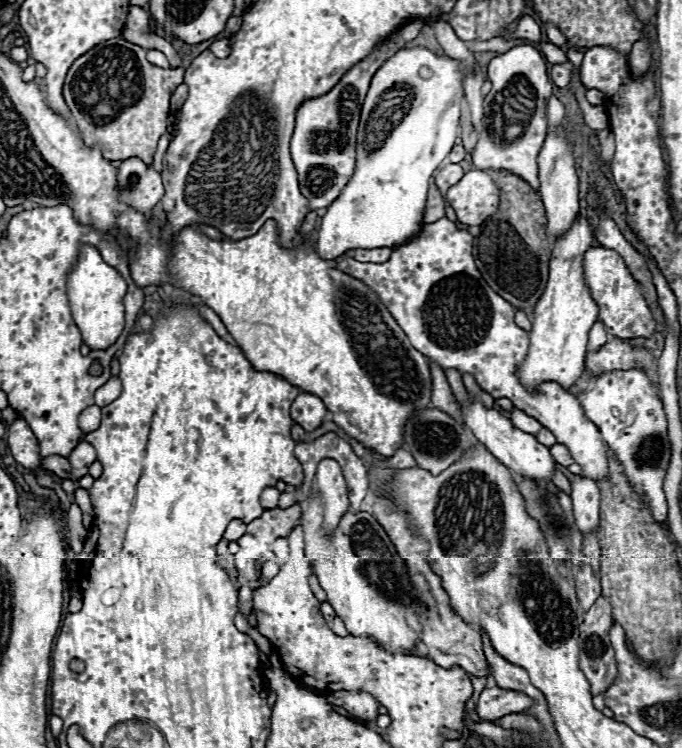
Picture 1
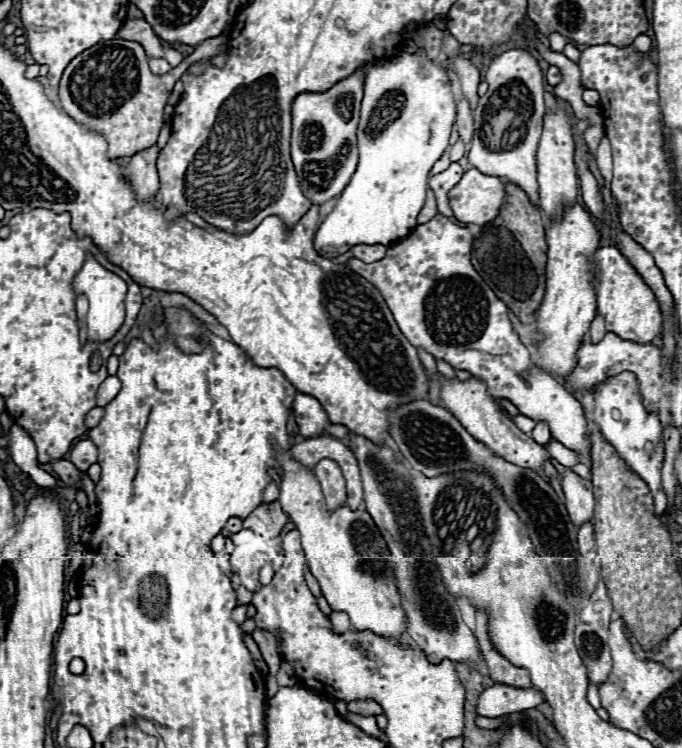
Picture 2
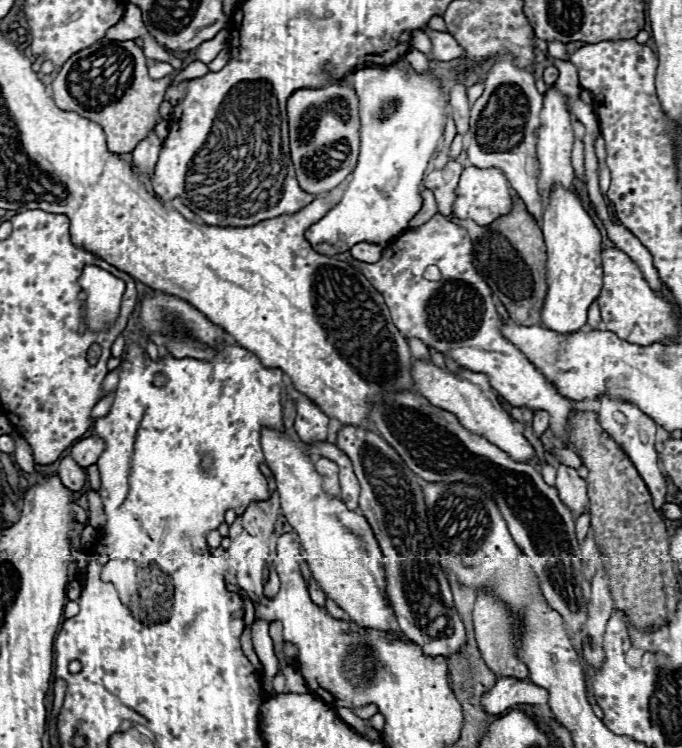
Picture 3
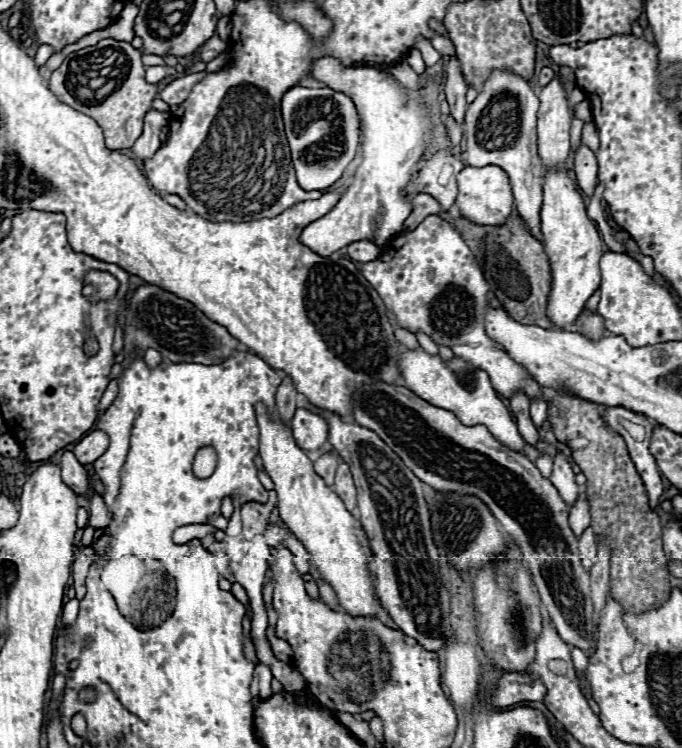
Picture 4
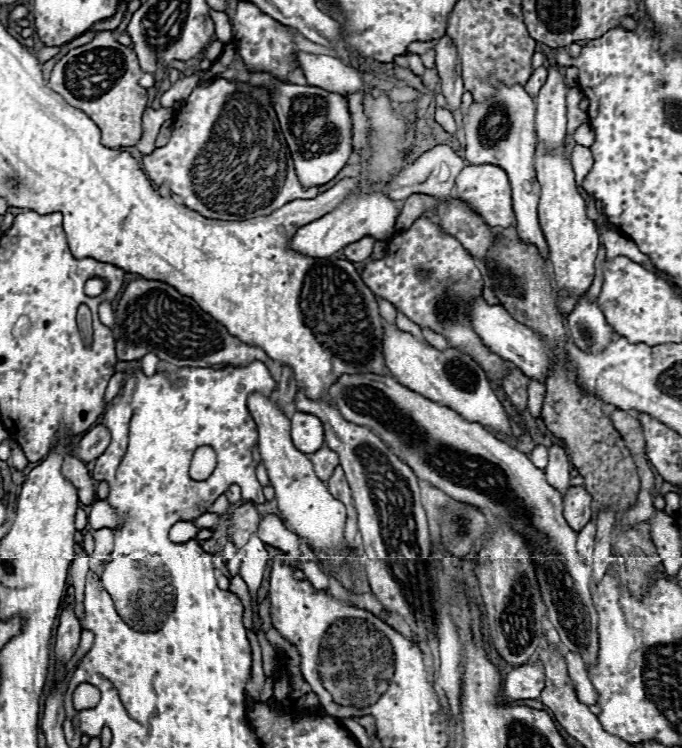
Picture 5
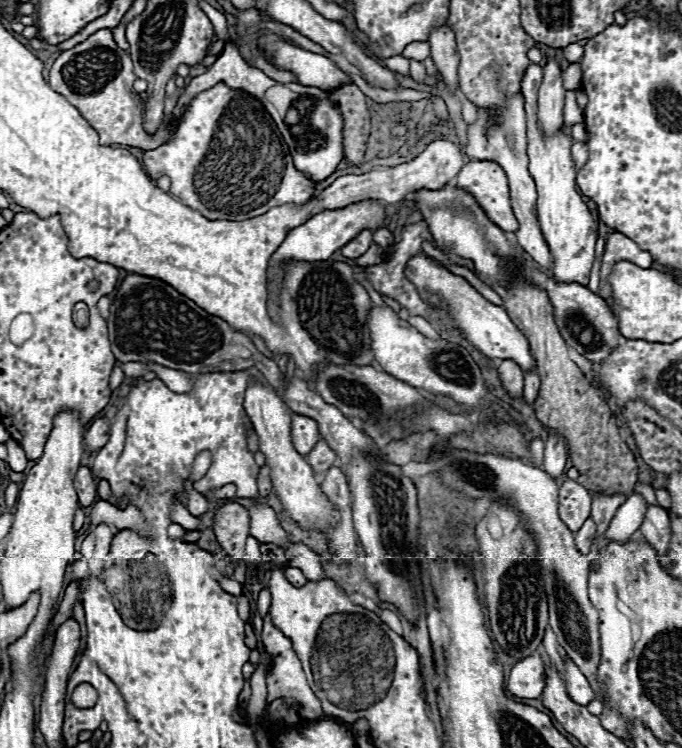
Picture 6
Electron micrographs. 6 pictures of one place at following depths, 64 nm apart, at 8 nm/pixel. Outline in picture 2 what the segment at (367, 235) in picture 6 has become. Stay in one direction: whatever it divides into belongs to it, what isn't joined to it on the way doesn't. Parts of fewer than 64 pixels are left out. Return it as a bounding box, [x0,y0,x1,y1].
[352,244,386,262]

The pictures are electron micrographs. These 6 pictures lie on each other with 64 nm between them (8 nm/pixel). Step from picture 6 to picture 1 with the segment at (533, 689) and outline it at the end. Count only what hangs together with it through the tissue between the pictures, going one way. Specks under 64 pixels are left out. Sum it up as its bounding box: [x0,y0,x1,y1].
[476,688,534,720]

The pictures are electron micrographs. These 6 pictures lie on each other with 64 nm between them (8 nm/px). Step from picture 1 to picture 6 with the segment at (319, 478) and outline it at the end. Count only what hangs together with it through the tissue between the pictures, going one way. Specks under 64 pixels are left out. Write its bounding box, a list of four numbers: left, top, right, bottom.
[306,438,336,472]

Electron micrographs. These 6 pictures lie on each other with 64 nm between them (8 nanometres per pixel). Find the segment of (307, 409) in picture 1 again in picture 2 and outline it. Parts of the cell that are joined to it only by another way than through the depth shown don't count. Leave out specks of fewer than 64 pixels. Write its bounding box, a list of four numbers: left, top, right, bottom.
[292,394,330,438]

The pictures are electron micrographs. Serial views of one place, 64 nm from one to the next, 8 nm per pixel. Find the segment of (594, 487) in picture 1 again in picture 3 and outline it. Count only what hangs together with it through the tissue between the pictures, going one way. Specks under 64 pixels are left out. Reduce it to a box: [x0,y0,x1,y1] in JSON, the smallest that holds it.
[556,464,588,516]

